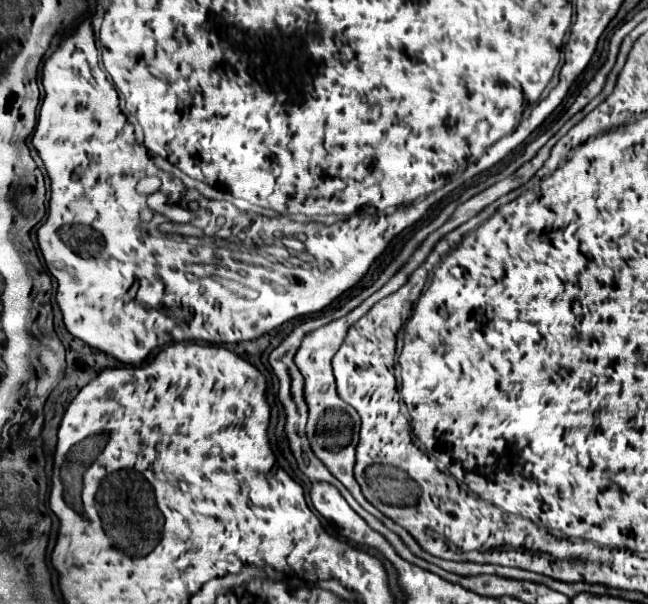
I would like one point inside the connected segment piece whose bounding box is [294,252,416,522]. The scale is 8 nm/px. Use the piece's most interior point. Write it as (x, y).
(333, 427)

